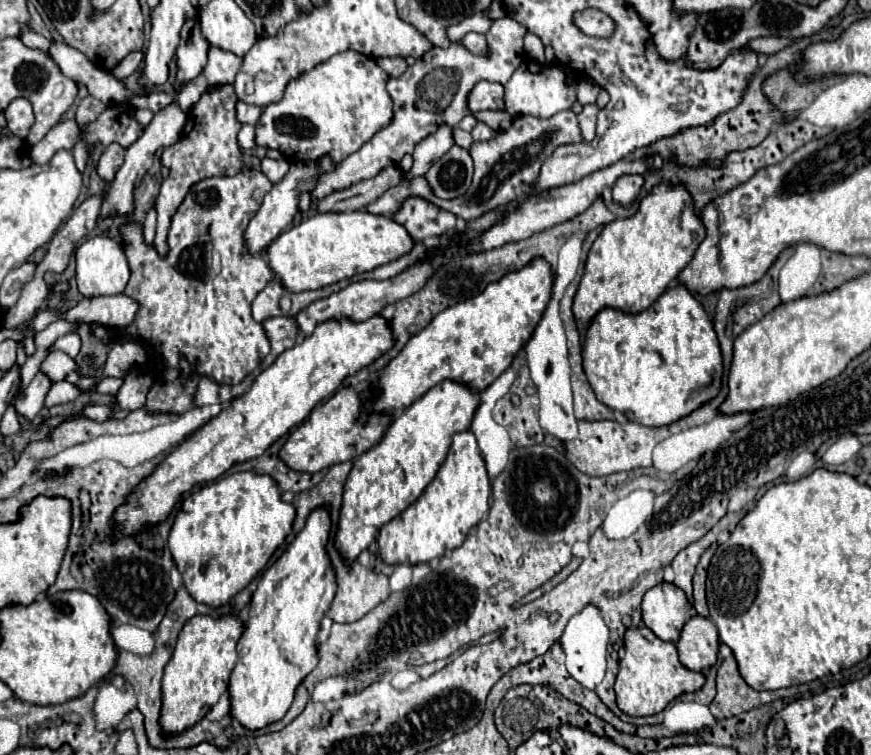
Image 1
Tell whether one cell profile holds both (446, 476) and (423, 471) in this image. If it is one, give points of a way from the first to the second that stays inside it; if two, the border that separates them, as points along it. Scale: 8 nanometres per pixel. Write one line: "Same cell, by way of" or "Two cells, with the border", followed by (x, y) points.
Two cells, with the border (377, 536), (379, 530), (387, 522), (402, 514), (425, 491), (429, 482), (437, 474), (441, 464), (445, 461), (453, 436), (459, 432), (470, 430)

